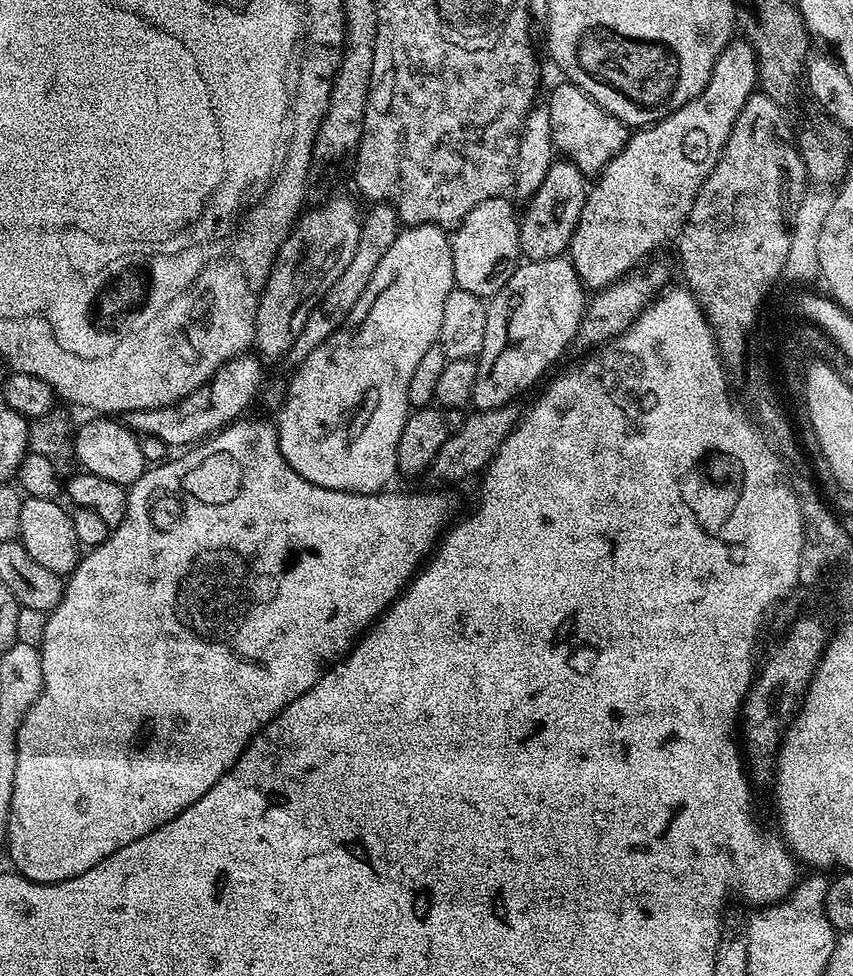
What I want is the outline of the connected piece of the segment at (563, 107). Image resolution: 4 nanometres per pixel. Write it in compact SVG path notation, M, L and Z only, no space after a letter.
M567 82L560 85L546 97L550 114L550 134L553 149L568 163L578 166L585 177L595 177L626 146L630 129L614 114L602 110L594 98L590 98L582 89Z

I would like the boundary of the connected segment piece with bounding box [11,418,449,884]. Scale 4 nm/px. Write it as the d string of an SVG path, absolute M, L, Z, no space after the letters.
M239 418L232 421L231 424L225 425L215 435L211 435L203 442L189 447L184 452L188 452L185 456L180 456L177 460L168 458L144 471L128 488L126 518L119 526L111 529L106 542L102 542L96 548L91 549L76 565L71 576L67 577L61 601L58 602L52 612L47 613L45 637L39 646L42 678L44 679L43 688L38 697L36 708L32 708L32 716L28 716L28 724L24 724L24 731L15 734L15 746L20 751L20 772L16 772L16 790L11 814L12 856L15 856L15 865L19 875L25 876L36 884L57 884L66 878L86 874L86 870L90 870L90 866L98 866L98 862L102 862L107 856L113 856L118 850L130 846L130 842L158 830L158 826L170 822L178 814L182 814L182 810L186 810L194 802L198 802L198 798L202 798L202 794L206 794L206 790L210 790L210 786L214 786L214 782L218 782L218 778L225 776L236 765L241 754L248 749L249 742L282 709L290 706L290 702L294 702L302 694L306 694L306 690L310 690L310 686L314 686L314 682L320 680L329 662L339 661L352 651L352 647L357 640L383 616L384 611L390 607L401 591L408 587L408 581L420 571L422 565L432 555L442 533L445 531L446 525L449 523L448 504L440 496L427 496L424 492L392 492L393 490L381 490L373 492L371 496L359 496L356 492L326 490L322 486L314 486L310 482L306 482L306 478L302 478L297 474L288 465L286 458L282 458L275 423L271 419L269 421L246 419Z

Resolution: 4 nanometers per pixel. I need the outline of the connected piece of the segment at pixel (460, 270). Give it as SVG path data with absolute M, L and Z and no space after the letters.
M507 195L486 198L451 233L455 287L481 298L491 298L506 286L510 274L521 263L518 208L516 212L517 205L508 199Z

